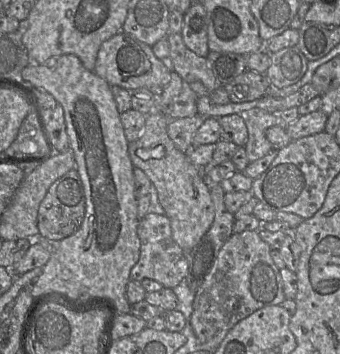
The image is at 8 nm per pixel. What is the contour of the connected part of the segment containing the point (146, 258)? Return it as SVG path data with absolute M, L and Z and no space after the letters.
M149 212L139 220L137 235L140 240L140 256L131 270L130 280L141 282L143 279L152 279L163 287L171 289L179 285L187 276L188 262L184 250L172 238L171 225L167 216Z

